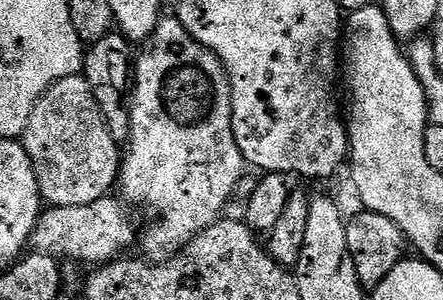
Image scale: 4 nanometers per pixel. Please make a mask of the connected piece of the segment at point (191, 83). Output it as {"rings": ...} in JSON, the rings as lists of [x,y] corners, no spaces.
{"rings":[[[178,17],[160,18],[153,32],[153,38],[150,40],[151,48],[144,53],[143,56],[138,56],[137,62],[133,67],[133,90],[129,95],[129,115],[131,111],[131,148],[126,148],[125,154],[121,159],[119,169],[119,177],[117,180],[118,190],[123,190],[122,198],[128,204],[144,203],[147,207],[152,207],[159,214],[159,224],[151,231],[151,247],[155,251],[171,251],[167,253],[179,253],[183,248],[191,242],[197,235],[203,234],[209,228],[214,227],[220,222],[223,210],[227,207],[227,202],[231,199],[231,194],[235,191],[235,186],[243,179],[243,167],[245,168],[245,160],[241,149],[235,140],[233,133],[233,117],[231,116],[231,80],[227,78],[227,70],[223,68],[223,63],[216,55],[209,50],[208,47],[203,47],[197,40],[191,37],[191,34],[186,31],[181,25]]]}

